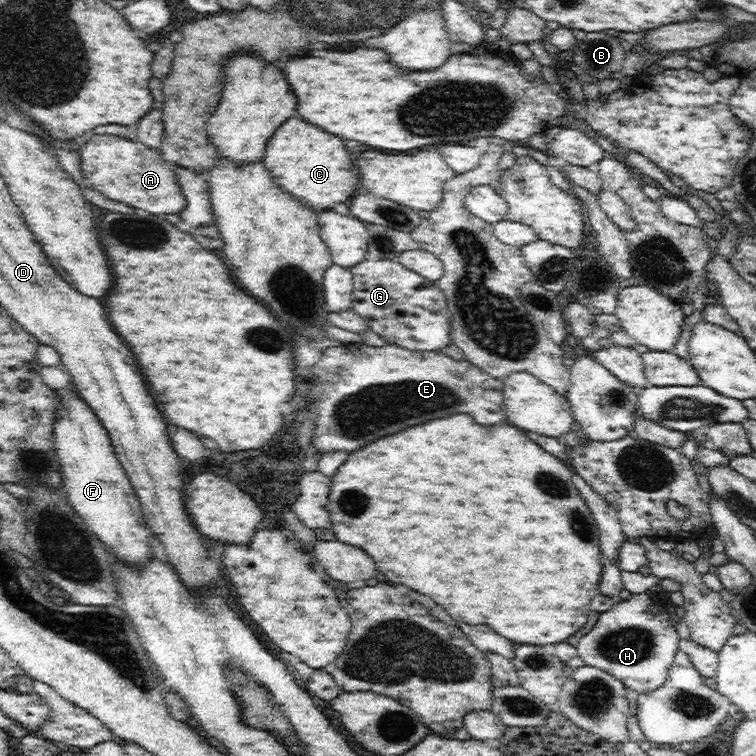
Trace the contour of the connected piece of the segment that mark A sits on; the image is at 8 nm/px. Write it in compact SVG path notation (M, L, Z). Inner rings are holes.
M94 136L82 148L82 170L84 176L102 184L106 198L126 202L134 208L148 210L152 214L178 214L186 208L186 198L176 182L176 166L164 162L160 154L146 144L118 138L118 136Z

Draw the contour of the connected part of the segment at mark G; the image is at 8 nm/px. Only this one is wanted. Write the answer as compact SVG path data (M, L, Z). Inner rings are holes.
M366 260L351 268L352 308L366 321L367 328L386 342L418 351L440 351L451 342L450 311L444 293L402 263L393 260Z

